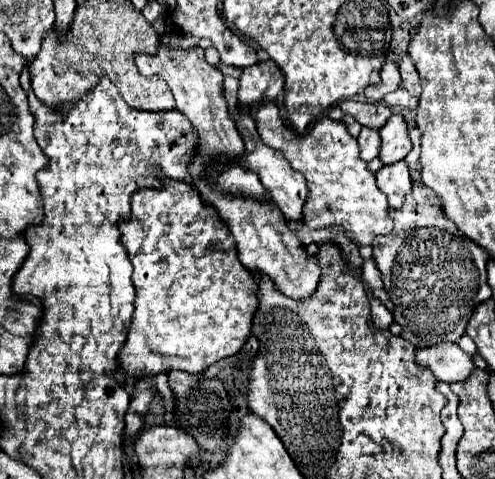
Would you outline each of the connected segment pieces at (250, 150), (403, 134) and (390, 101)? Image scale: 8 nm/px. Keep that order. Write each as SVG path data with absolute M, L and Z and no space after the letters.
M244 115L244 117L238 117L236 119L236 127L244 139L244 145L246 145L246 155L244 155L244 167L246 169L252 169L254 173L258 173L260 177L260 183L268 189L268 195L265 199L272 199L280 211L284 213L286 221L302 221L302 209L304 209L304 201L308 199L308 185L304 181L304 175L294 171L288 161L284 159L284 155L268 145L264 145L260 141L260 135L256 131L256 125L254 125L254 119Z
M394 113L390 117L390 121L386 121L386 125L380 129L380 137L382 137L380 159L384 161L384 165L404 159L408 155L408 151L412 149L412 143L408 137L408 127L406 127L402 113Z
M398 89L388 93L384 97L384 103L390 107L406 107L408 110L414 110L418 105L418 98L412 97L405 89Z

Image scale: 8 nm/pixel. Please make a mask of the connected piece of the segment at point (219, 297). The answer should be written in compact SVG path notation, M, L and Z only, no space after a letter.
M165 178L162 187L138 189L132 195L132 217L140 223L140 233L126 237L124 245L134 265L136 311L128 339L120 351L120 381L126 381L128 375L138 379L172 369L202 373L222 357L236 355L248 341L252 317L258 309L258 301L254 301L254 277L246 269L240 269L236 243L228 225L219 224L216 210L212 209L214 221L210 227L210 217L204 213L206 207L200 201L198 189L184 181Z

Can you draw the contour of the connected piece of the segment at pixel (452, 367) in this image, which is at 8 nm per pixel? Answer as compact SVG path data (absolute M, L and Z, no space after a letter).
M440 343L420 349L416 353L416 361L422 367L428 367L438 381L446 383L466 381L472 369L476 369L472 355L468 355L458 343Z

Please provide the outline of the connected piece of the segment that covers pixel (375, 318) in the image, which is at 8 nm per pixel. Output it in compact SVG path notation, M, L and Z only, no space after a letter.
M372 297L372 299L370 299L370 309L372 309L372 323L374 323L376 327L380 327L380 329L388 329L390 323L394 321L394 317L392 317L392 313L386 309L386 305L384 305L380 299Z

